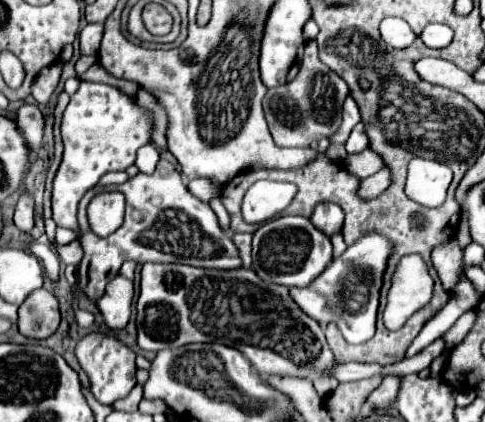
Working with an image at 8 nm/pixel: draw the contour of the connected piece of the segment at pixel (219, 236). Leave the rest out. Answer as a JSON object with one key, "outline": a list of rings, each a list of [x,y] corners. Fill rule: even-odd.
{"outline":[[[165,159],[159,161],[155,173],[145,175],[145,173],[137,173],[135,177],[131,177],[127,183],[123,185],[109,185],[109,187],[93,187],[89,193],[85,193],[85,197],[79,203],[79,227],[83,231],[81,237],[81,247],[85,251],[79,267],[77,267],[77,281],[79,281],[79,289],[89,297],[89,299],[99,299],[105,293],[107,283],[117,277],[119,267],[125,261],[137,261],[137,263],[185,263],[185,265],[193,265],[193,267],[207,267],[207,269],[237,269],[241,267],[241,259],[239,259],[239,251],[231,241],[231,235],[221,231],[217,217],[213,213],[213,209],[205,203],[201,203],[197,197],[193,197],[187,189],[187,185],[181,179],[181,173],[177,171],[177,167]],[[101,191],[121,191],[125,195],[127,207],[125,207],[125,221],[123,225],[111,233],[109,237],[97,237],[95,233],[89,231],[87,225],[87,205],[89,205],[89,193],[101,193]]]}

